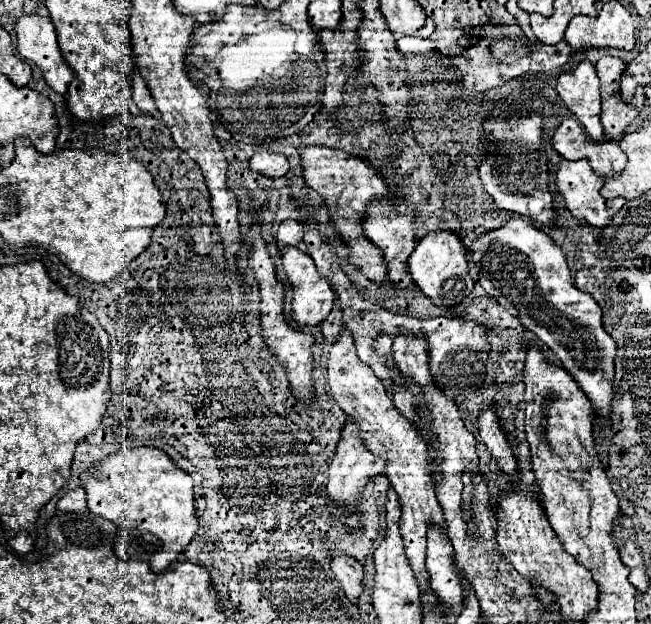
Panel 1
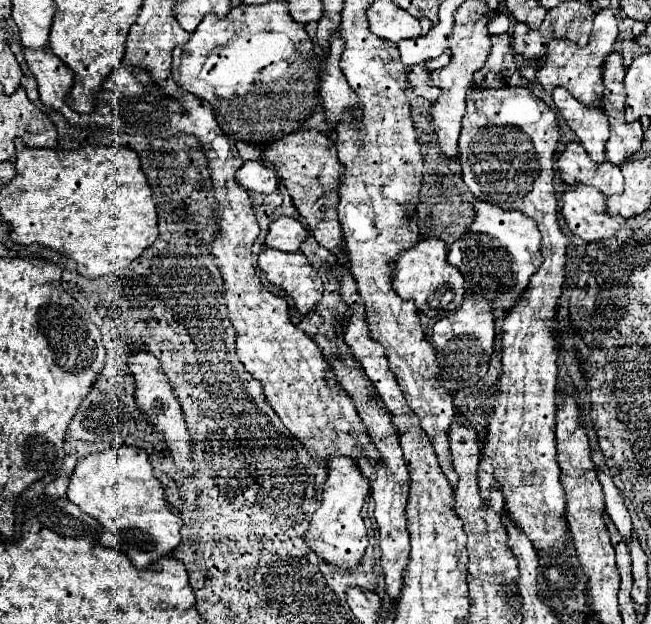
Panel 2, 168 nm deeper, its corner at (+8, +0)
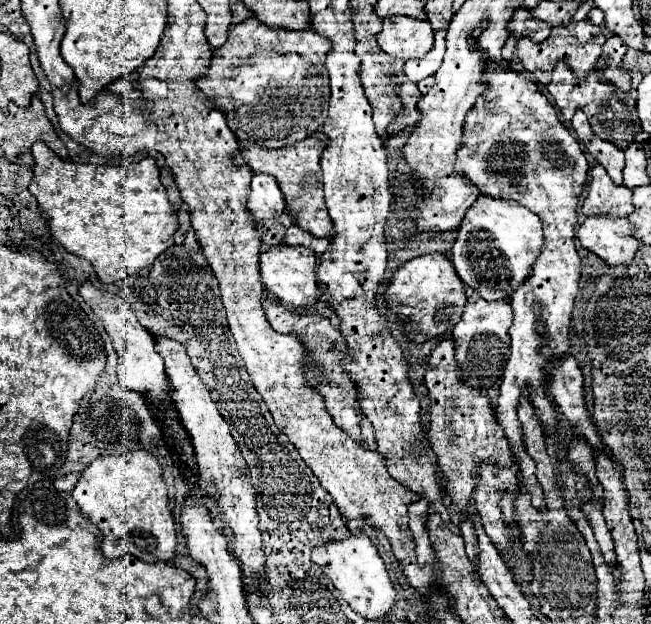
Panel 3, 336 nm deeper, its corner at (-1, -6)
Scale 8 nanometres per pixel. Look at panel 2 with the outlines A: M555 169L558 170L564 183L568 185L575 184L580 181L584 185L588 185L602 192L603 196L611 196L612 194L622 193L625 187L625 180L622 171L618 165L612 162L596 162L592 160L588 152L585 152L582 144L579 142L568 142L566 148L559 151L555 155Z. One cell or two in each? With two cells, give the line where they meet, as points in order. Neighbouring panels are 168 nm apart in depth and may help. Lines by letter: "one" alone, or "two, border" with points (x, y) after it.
A: one

